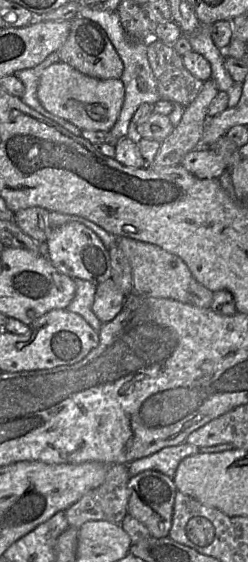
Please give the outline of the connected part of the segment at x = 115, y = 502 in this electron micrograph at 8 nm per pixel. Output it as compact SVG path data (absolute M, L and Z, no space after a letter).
M127 464L110 465L104 482L65 510L69 526L79 529L89 521L120 525L127 516L130 478Z

